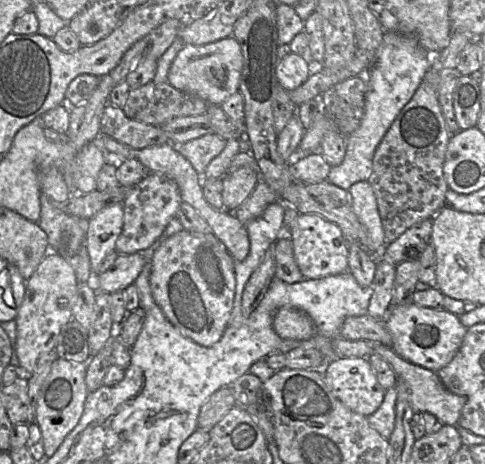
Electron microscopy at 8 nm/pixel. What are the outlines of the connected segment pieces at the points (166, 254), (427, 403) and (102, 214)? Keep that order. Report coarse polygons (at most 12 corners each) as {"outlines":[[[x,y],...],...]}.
{"outlines":[[[185,229],[152,256],[155,303],[200,346],[228,326],[232,255]],[[373,343],[373,354],[409,386],[416,412],[458,425],[465,398],[448,390],[438,372]],[[115,203],[87,222],[85,248],[92,273],[122,232],[123,206]]]}

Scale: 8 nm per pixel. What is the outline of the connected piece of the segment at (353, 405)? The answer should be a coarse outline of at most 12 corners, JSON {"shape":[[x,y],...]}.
{"shape":[[338,358],[323,374],[352,411],[370,416],[386,390],[367,358]]}

